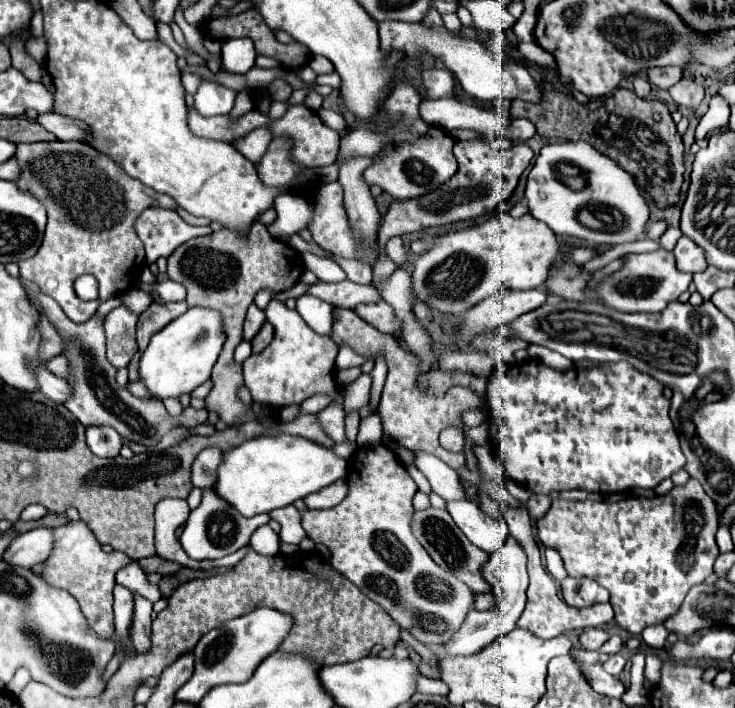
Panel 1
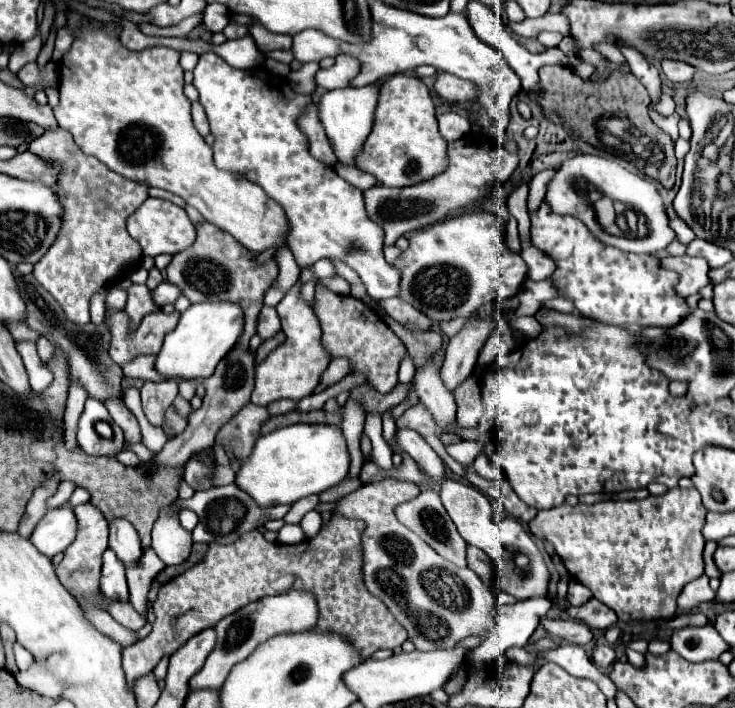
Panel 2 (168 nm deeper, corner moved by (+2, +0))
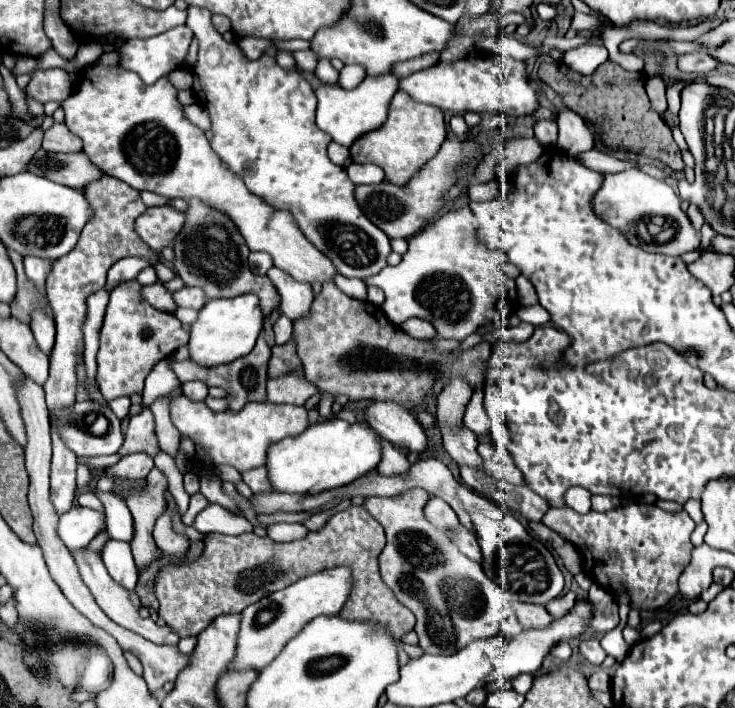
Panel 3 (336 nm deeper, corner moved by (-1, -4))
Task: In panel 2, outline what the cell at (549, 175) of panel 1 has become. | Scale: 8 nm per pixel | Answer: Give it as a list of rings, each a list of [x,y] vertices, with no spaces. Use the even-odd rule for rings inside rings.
[[[573,154],[573,156],[565,158],[565,160],[559,164],[559,168],[555,170],[555,176],[553,176],[553,178],[549,180],[549,184],[547,184],[545,204],[547,204],[547,206],[551,208],[551,212],[555,212],[555,214],[561,214],[561,216],[569,214],[569,216],[579,218],[599,242],[603,242],[603,244],[607,244],[607,246],[621,248],[621,250],[625,250],[625,252],[651,254],[651,252],[655,252],[655,250],[663,250],[669,242],[675,240],[675,234],[673,234],[673,230],[669,228],[669,218],[667,218],[665,210],[663,210],[663,200],[661,200],[661,196],[659,196],[655,184],[649,182],[647,178],[641,178],[641,176],[629,172],[629,170],[623,168],[621,164],[617,164],[617,162],[613,162],[613,160],[607,160],[607,158],[601,158],[601,156],[595,156],[595,154]],[[577,178],[583,178],[585,182],[591,182],[591,184],[597,188],[597,192],[601,192],[603,196],[609,196],[611,200],[619,200],[619,202],[631,206],[633,210],[641,212],[641,214],[647,218],[647,230],[649,230],[649,234],[647,234],[645,238],[641,238],[641,240],[639,240],[639,238],[631,240],[631,238],[625,238],[625,236],[619,236],[619,238],[617,238],[617,236],[609,236],[609,234],[599,226],[599,222],[597,222],[597,218],[595,218],[595,210],[591,208],[587,196],[583,196],[583,194],[577,192],[577,188],[575,188],[575,180],[577,180]]]

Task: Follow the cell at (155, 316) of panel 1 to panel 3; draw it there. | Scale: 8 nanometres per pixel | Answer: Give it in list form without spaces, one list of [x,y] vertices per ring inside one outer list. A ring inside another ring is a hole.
[[[128,280],[122,282],[120,286],[116,286],[110,292],[110,304],[106,308],[106,316],[104,316],[104,324],[100,330],[100,350],[98,350],[98,372],[96,372],[96,382],[100,386],[100,392],[104,394],[104,398],[110,402],[114,398],[120,396],[132,396],[132,394],[142,394],[144,388],[144,380],[148,376],[148,372],[164,358],[168,358],[172,352],[176,352],[180,346],[188,344],[188,332],[182,328],[182,322],[168,312],[156,310],[154,306],[150,306],[142,296],[140,296],[142,284],[138,280]]]

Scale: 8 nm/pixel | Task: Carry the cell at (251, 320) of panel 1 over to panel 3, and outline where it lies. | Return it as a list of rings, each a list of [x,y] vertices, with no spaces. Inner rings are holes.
[[[282,314],[274,324],[274,334],[276,334],[276,344],[286,344],[292,338],[292,320]]]

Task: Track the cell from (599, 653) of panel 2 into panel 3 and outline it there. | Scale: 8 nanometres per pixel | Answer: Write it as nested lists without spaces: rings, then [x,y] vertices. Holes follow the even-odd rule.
[[[596,638],[582,640],[578,652],[580,652],[590,664],[594,664],[594,666],[600,666],[600,664],[604,662],[604,658],[606,658],[606,652],[602,650],[602,646],[600,646],[600,642],[598,642]]]

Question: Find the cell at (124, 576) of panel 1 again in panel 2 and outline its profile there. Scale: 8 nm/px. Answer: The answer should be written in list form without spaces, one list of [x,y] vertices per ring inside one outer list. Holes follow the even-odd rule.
[[[113,520],[109,524],[109,548],[117,554],[125,568],[137,566],[143,556],[139,536],[127,520]]]

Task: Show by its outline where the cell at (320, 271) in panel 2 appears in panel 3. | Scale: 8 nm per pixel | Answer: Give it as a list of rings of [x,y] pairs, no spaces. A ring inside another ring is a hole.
[[[336,276],[336,282],[334,282],[344,294],[356,298],[356,300],[366,300],[366,284],[362,280],[356,280],[356,278],[348,278],[344,280],[344,276]]]

